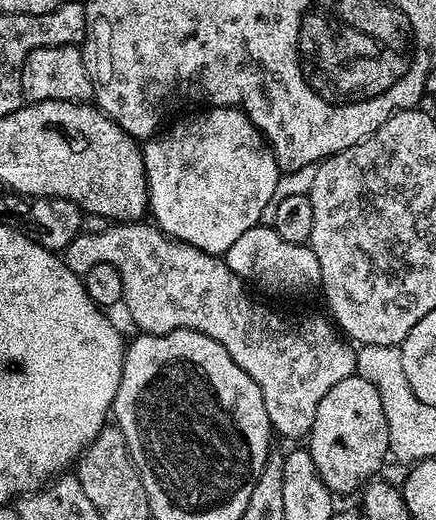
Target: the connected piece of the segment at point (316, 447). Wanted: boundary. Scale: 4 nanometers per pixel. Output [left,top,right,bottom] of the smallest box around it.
[309,376,390,495]

